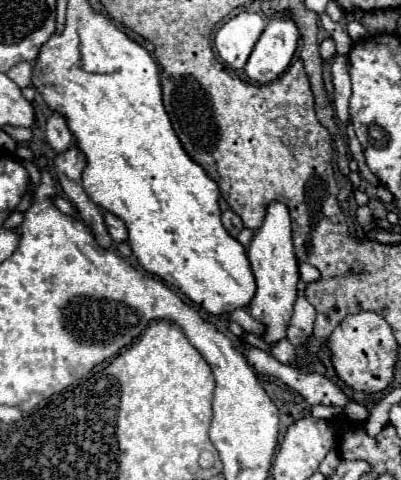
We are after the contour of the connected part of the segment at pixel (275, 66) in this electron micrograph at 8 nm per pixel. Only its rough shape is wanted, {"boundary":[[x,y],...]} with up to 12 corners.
{"boundary":[[273,18],[259,36],[245,74],[273,82],[291,64],[299,30]]}

